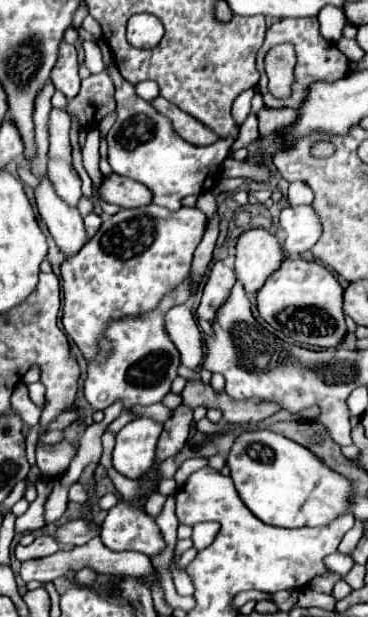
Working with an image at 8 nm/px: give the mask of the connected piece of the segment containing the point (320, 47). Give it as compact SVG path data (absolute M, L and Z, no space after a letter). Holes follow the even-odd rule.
M303 17L303 19L279 19L275 21L265 35L265 43L257 53L257 69L261 73L259 79L259 91L263 93L263 101L267 107L297 107L299 101L303 101L303 97L307 95L307 89L311 85L311 81L335 81L339 77L347 75L347 57L337 49L337 45L333 45L331 41L327 41L321 33L319 33L319 21L317 17ZM281 43L291 43L295 47L295 55L297 55L297 63L295 63L295 81L291 87L291 95L287 99L277 99L271 93L267 93L267 75L265 75L265 65L263 59L267 55L269 49L273 49L275 45Z

